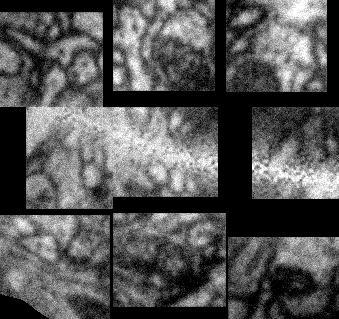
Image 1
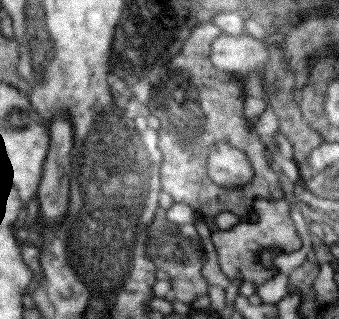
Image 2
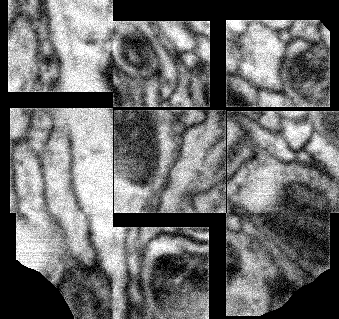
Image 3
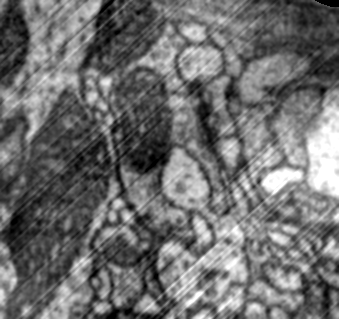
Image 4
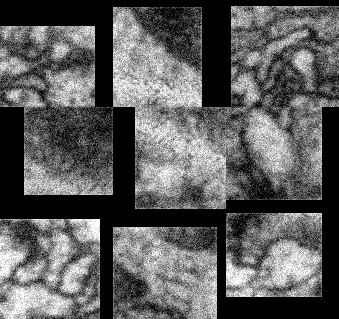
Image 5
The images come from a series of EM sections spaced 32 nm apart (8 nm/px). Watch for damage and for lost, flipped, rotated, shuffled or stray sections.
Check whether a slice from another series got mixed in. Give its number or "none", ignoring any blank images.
3

